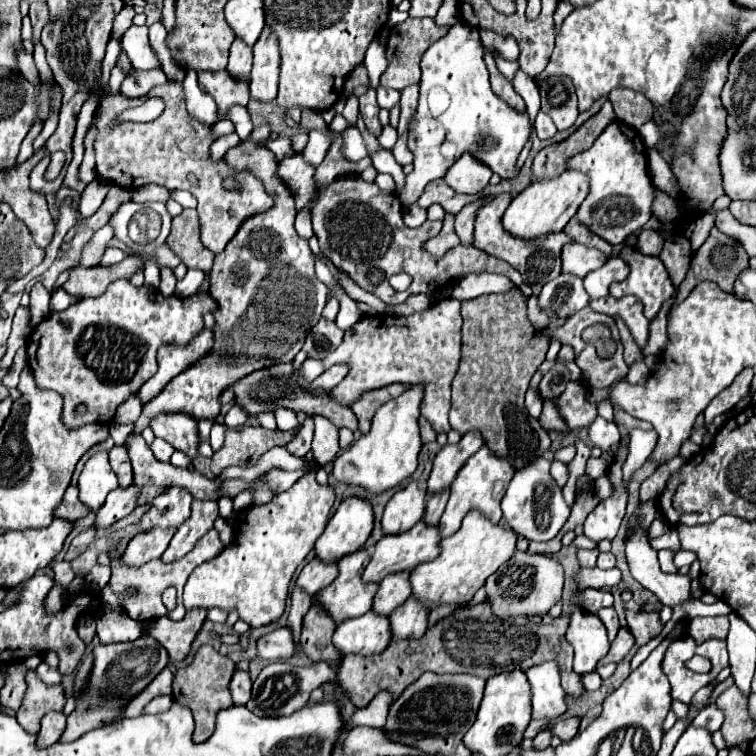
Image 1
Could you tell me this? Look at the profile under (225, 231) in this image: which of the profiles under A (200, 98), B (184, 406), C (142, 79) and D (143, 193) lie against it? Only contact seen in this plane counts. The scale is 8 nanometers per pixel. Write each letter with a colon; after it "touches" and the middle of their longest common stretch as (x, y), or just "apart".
A: touches (187, 110)
B: touches (254, 213)
C: touches (144, 95)
D: touches (151, 183)

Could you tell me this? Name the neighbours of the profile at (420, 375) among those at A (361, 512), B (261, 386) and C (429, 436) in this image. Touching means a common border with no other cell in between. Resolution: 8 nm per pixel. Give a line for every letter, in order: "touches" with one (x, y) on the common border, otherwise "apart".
A: apart
B: touches (336, 401)
C: touches (429, 423)

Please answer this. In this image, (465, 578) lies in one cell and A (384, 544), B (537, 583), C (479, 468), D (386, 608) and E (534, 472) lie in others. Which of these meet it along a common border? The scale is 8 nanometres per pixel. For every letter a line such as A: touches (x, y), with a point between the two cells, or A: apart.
A: touches (432, 559)
B: touches (498, 567)
C: touches (465, 516)
D: touches (409, 583)
E: touches (510, 528)

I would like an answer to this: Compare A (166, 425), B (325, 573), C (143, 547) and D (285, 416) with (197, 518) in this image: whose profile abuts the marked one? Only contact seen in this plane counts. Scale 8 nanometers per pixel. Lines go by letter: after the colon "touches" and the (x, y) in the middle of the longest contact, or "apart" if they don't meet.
A: apart
B: apart
C: touches (167, 544)
D: apart

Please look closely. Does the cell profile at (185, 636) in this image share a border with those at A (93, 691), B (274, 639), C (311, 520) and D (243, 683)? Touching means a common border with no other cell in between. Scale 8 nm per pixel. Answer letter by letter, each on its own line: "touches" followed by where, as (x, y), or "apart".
A: touches (161, 645)
B: apart
C: touches (195, 608)
D: apart

